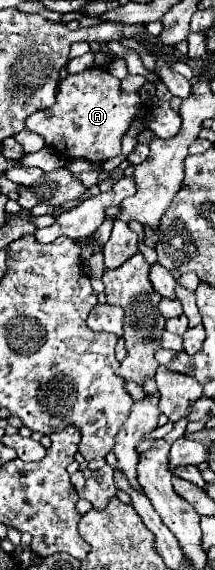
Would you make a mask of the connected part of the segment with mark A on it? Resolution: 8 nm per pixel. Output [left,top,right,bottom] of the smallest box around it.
[25,67,143,167]

